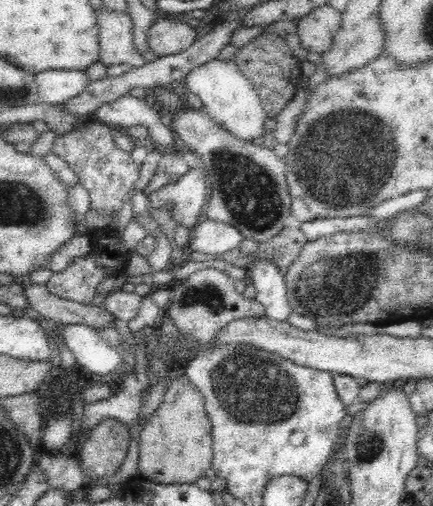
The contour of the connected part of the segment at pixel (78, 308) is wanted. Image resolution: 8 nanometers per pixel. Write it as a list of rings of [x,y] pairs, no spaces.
[[[26,280],[22,281],[22,290],[24,296],[28,300],[28,305],[34,311],[38,311],[41,317],[52,319],[55,323],[65,325],[68,324],[84,324],[90,327],[113,327],[115,317],[102,305],[90,306],[90,304],[78,303],[67,299],[62,299],[58,295],[54,295],[48,291],[46,284],[28,283]]]

